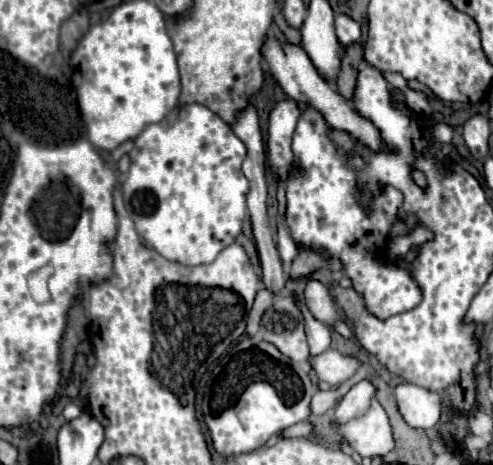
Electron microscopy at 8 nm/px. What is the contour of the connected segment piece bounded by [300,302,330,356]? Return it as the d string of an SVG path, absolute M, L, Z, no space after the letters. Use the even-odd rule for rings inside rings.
M300 302L300 308L306 318L306 336L310 344L310 356L318 356L320 352L326 352L330 348L330 330L324 324L320 324L302 302Z

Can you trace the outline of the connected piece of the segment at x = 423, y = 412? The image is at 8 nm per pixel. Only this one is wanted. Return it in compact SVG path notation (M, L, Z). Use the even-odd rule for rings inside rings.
M402 382L394 388L398 410L412 428L428 430L440 420L440 394Z

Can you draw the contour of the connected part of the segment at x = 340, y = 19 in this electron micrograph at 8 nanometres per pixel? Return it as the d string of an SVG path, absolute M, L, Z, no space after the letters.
M336 16L336 36L340 40L342 48L348 48L352 44L358 44L362 40L362 32L360 32L360 24L354 22L348 16Z

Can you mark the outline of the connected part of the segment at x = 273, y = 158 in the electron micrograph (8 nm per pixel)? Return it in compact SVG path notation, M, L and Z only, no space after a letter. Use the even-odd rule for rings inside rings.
M282 100L270 112L268 160L280 178L286 178L288 168L294 164L290 142L292 142L292 134L294 134L298 116L300 116L300 110L296 108L294 100Z

